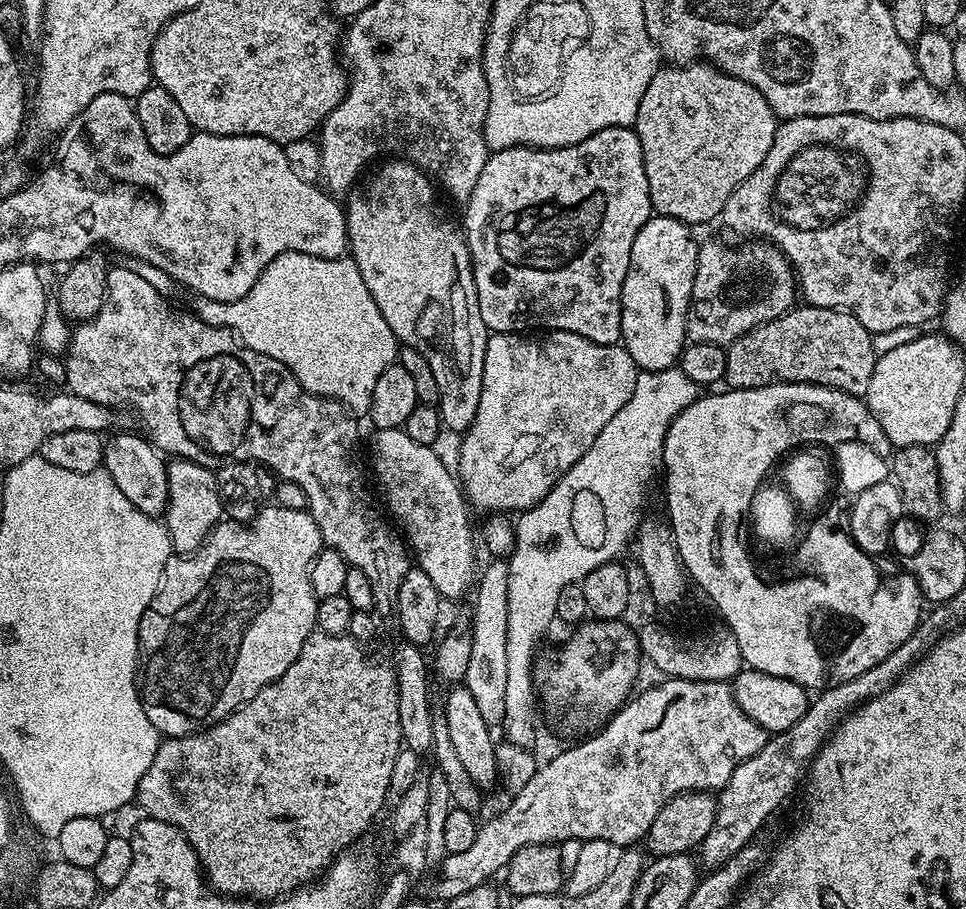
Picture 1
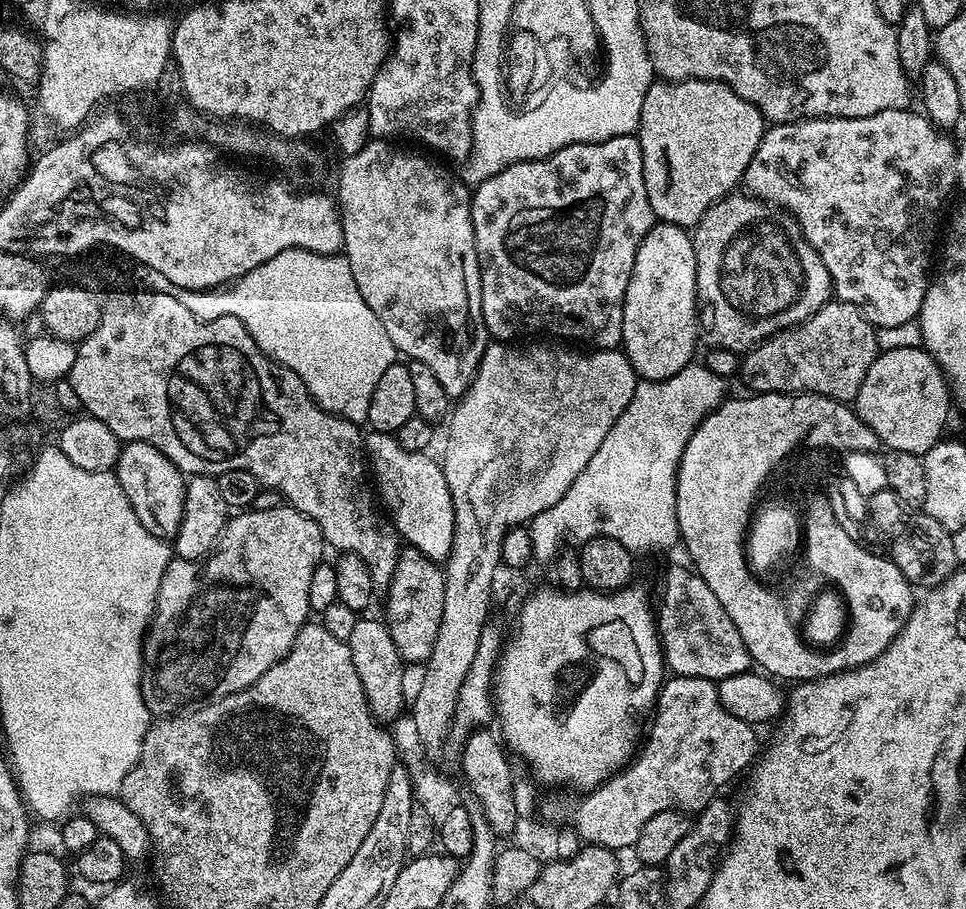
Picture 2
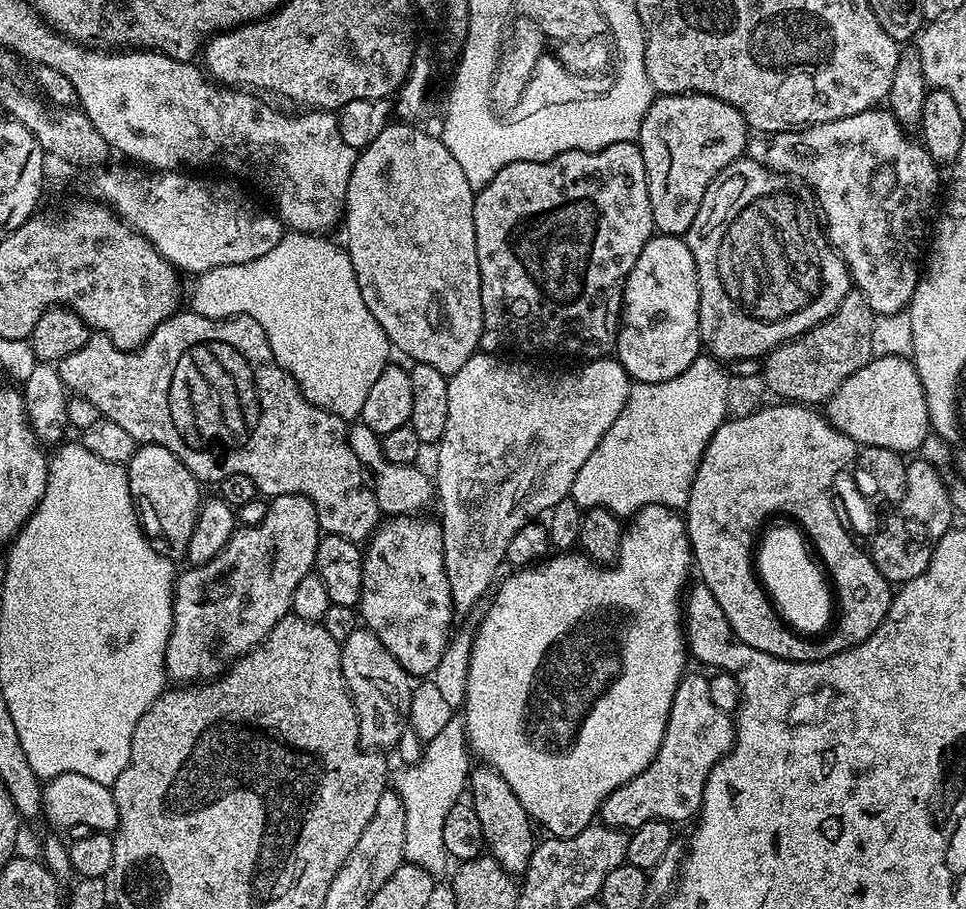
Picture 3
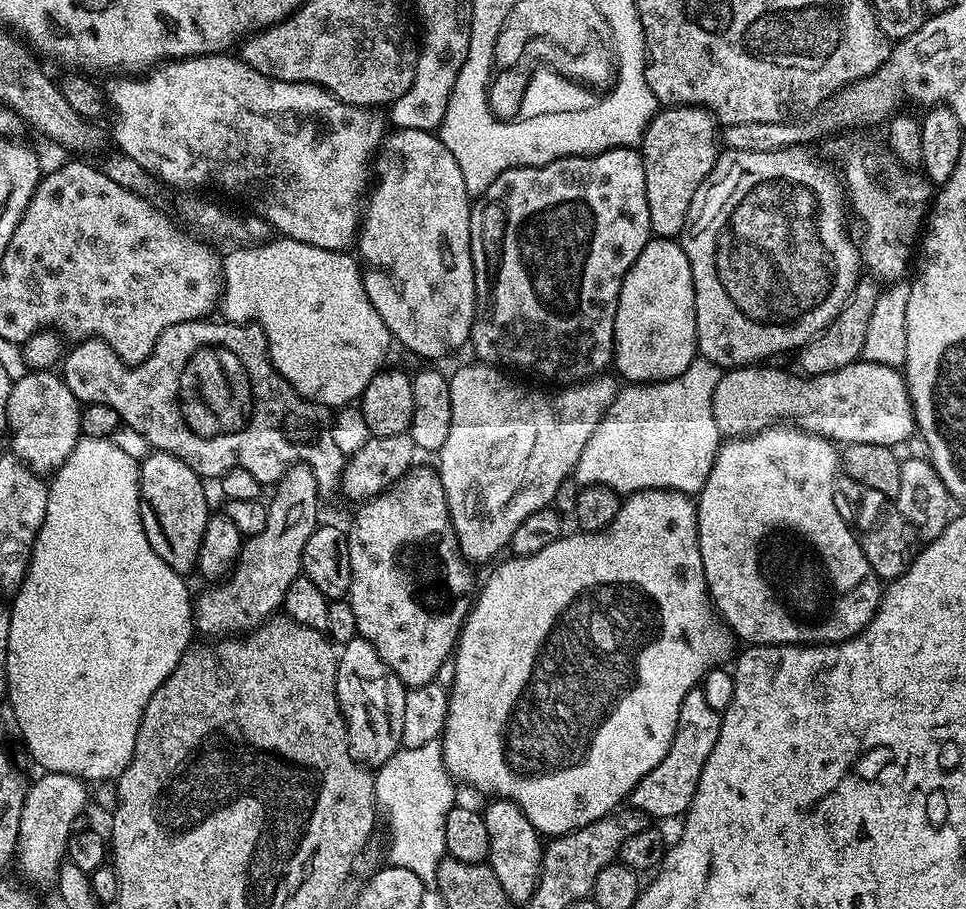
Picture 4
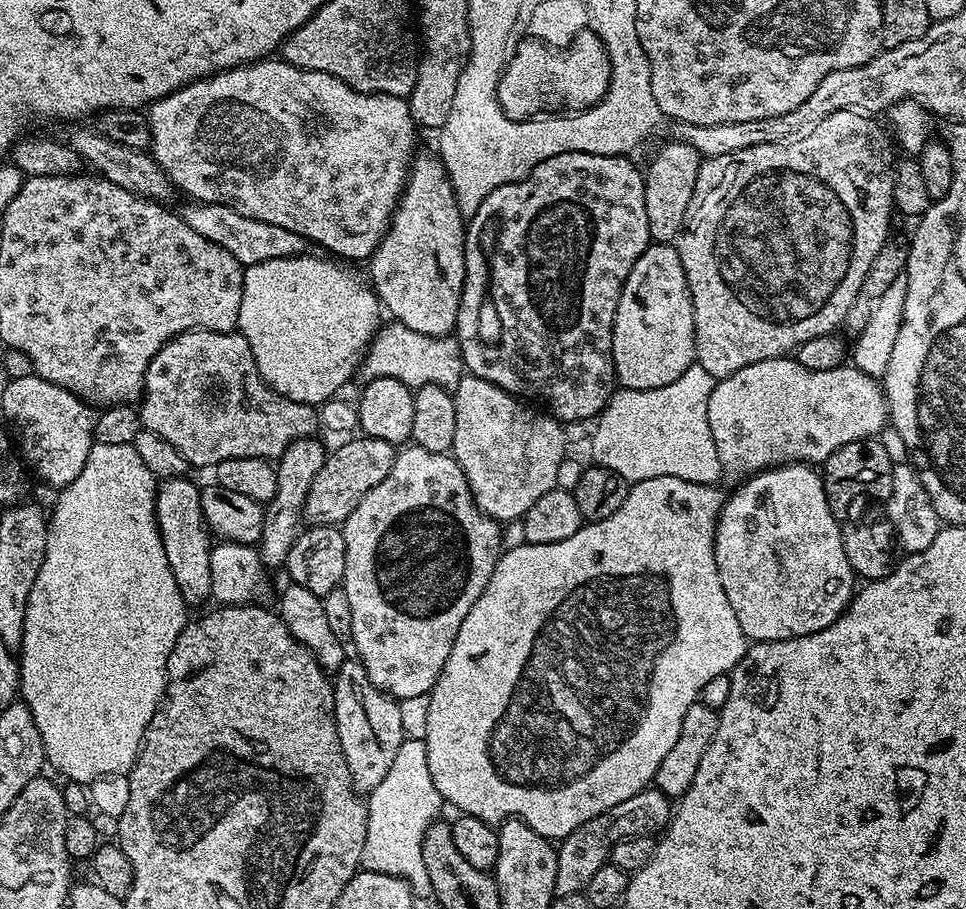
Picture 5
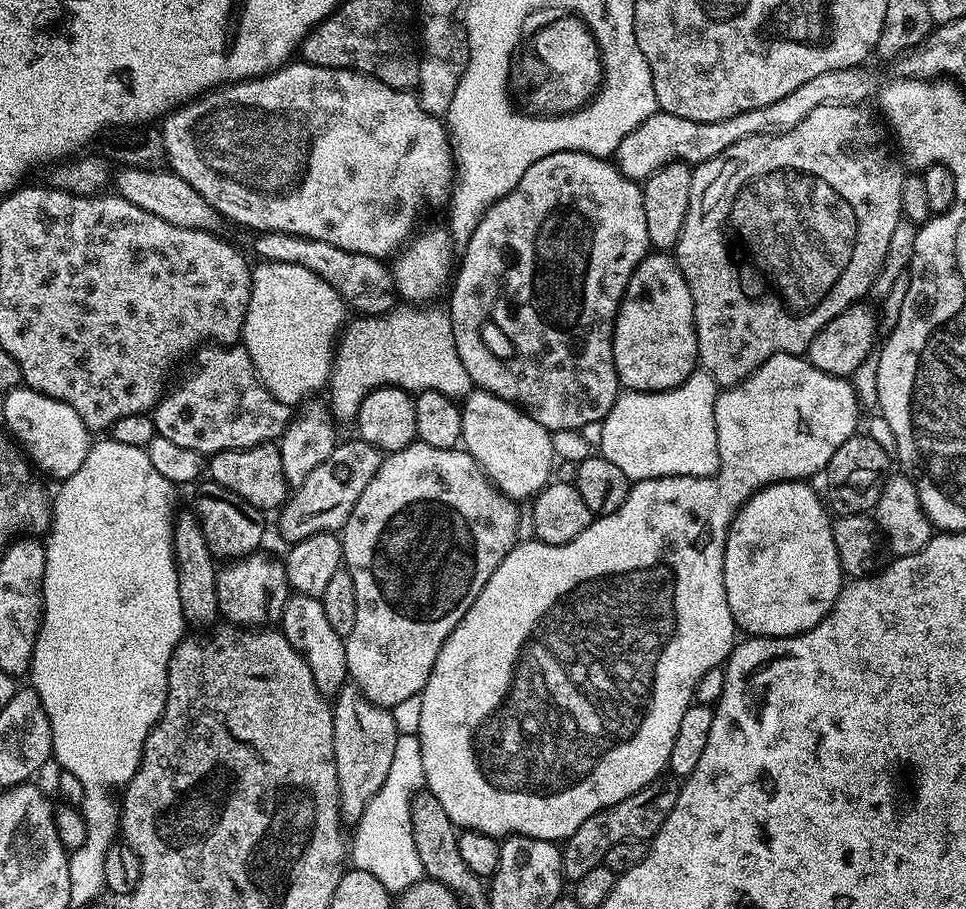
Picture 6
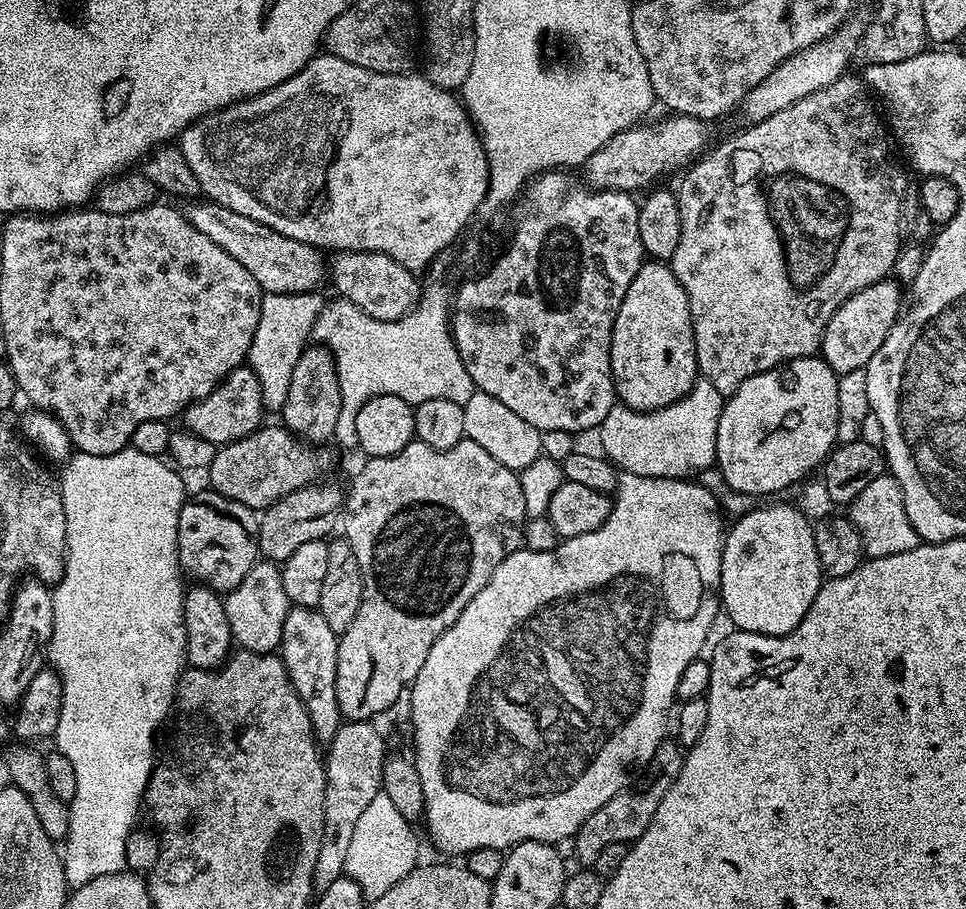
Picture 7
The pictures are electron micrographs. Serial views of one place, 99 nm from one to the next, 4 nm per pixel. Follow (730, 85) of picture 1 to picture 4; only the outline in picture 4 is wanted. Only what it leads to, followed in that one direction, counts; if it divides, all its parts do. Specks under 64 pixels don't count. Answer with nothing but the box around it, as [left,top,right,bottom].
[638,107,718,238]

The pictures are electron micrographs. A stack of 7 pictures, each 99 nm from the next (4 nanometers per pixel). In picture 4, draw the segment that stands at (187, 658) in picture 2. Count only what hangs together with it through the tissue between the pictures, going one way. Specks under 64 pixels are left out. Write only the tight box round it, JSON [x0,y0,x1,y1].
[194,464,322,638]

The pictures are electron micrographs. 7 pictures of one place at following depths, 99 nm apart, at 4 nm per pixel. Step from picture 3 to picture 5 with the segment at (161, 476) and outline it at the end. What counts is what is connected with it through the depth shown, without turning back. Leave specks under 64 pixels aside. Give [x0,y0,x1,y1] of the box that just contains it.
[156,476,214,605]

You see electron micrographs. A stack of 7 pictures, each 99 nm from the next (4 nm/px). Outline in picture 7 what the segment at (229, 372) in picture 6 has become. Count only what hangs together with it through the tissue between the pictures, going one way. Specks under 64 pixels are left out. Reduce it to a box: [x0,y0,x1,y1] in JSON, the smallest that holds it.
[182,366,266,446]

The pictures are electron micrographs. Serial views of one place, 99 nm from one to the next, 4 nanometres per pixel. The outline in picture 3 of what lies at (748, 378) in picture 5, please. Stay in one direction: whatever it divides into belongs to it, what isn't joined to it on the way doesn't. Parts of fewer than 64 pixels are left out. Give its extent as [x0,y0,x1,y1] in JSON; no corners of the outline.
[826,356,930,454]

